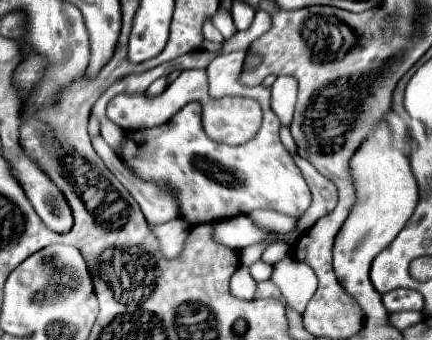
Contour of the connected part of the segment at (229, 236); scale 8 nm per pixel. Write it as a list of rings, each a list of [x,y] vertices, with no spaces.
[[[247,215],[219,219],[213,223],[213,239],[235,251],[241,251],[243,247],[259,243],[269,237],[281,237],[281,235],[275,235],[275,233],[255,227]]]

